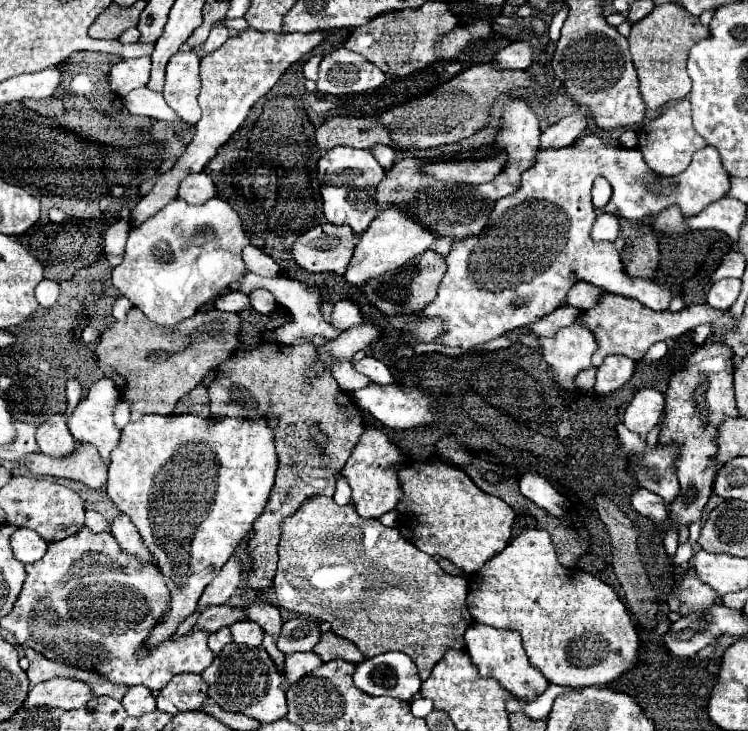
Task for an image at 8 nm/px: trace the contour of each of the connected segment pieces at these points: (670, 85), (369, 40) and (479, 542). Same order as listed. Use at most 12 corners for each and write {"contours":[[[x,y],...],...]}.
{"contours":[[[656,6],[628,36],[648,110],[690,92],[688,50],[708,26]],[[446,2],[386,12],[344,48],[384,74],[408,76],[438,60],[458,26]],[[442,460],[398,472],[398,526],[466,574],[516,512]]]}

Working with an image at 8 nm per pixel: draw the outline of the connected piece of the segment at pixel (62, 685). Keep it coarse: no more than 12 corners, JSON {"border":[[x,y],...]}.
{"border":[[74,678],[36,684],[26,706],[62,710],[86,702],[86,684]]}

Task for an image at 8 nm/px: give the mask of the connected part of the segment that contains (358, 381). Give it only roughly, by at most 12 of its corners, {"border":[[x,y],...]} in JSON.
{"border":[[350,362],[332,366],[342,390],[354,392],[372,384]]}

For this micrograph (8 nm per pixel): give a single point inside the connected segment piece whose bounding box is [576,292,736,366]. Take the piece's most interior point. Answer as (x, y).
(622, 326)

